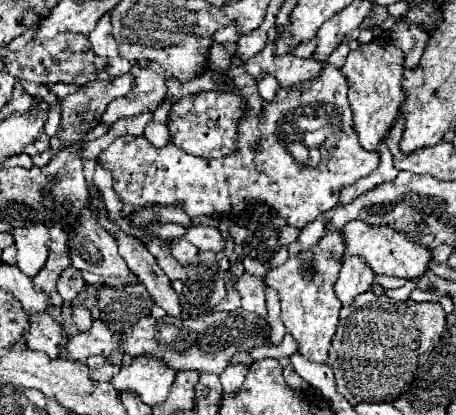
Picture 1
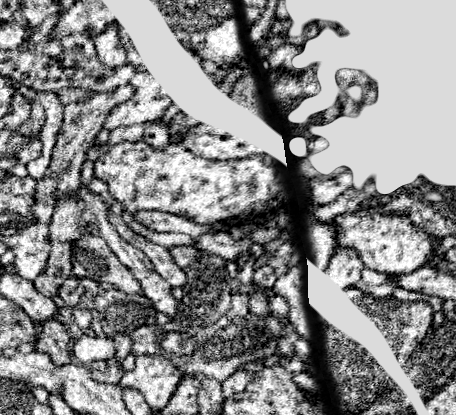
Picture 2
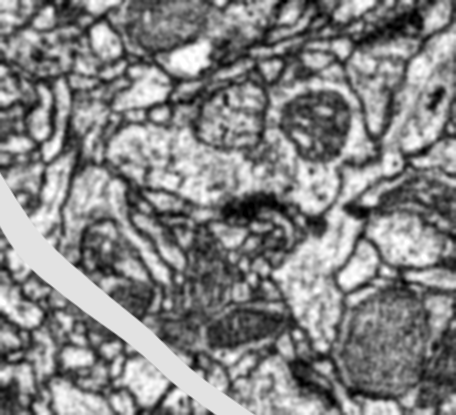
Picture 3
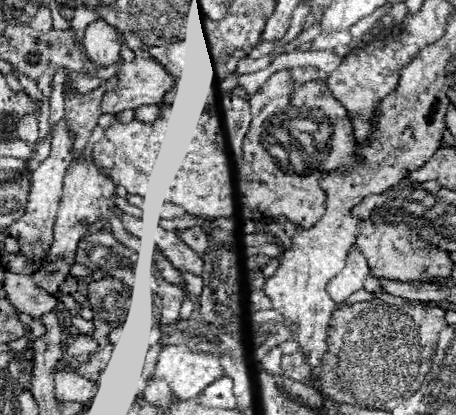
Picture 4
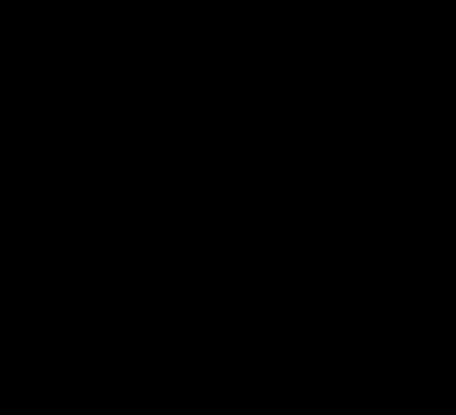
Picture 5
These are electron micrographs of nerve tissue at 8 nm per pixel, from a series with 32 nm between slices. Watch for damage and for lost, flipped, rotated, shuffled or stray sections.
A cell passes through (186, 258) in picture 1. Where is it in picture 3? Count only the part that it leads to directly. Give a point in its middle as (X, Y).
(185, 238)

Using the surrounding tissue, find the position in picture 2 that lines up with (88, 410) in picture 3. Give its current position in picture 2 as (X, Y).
(101, 404)

